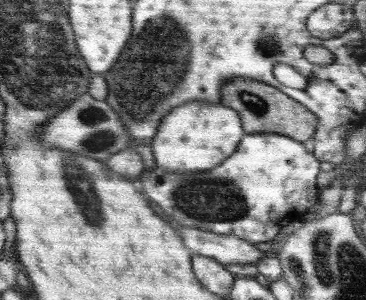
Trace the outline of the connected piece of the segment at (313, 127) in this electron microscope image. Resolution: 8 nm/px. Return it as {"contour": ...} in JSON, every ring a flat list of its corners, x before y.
{"contour":[[229,79,231,83,223,85,220,104,231,107,233,111,239,111,243,115,242,127,246,133,277,133,287,135,291,139,299,140,301,143,313,138,318,127,318,116,309,108,291,99,286,92,271,84,257,81,257,79]]}

